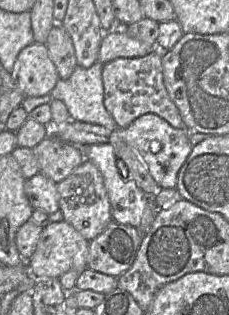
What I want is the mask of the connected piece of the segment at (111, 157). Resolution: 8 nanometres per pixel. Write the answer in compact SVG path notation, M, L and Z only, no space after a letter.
M110 142L94 144L83 148L83 151L85 158L92 161L103 176L111 204L112 219L138 229L150 196L138 186L125 162L118 156L115 145Z

